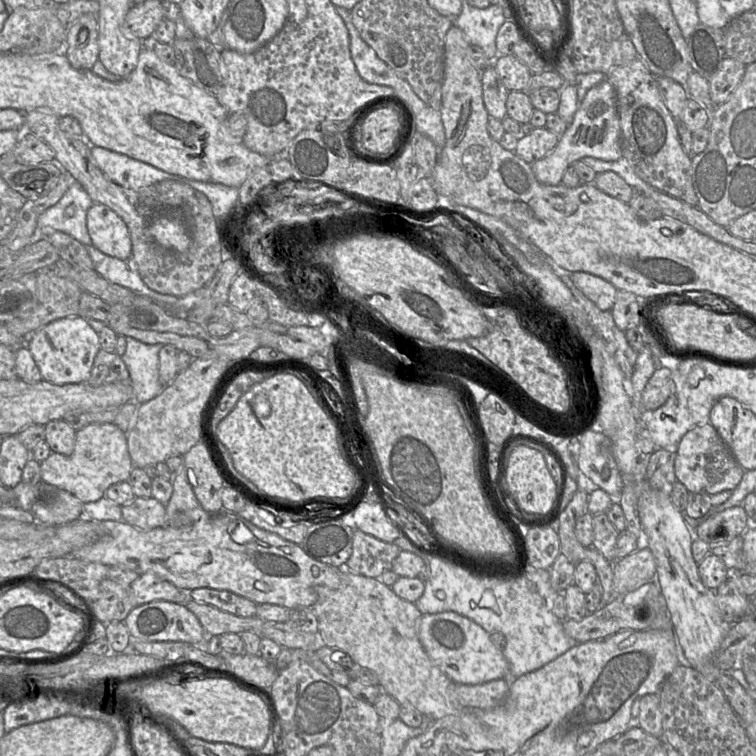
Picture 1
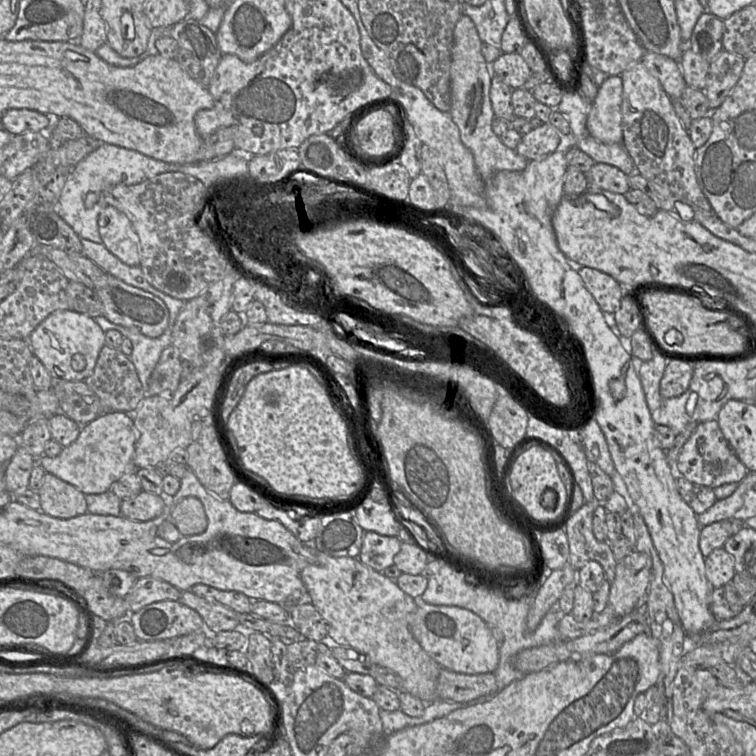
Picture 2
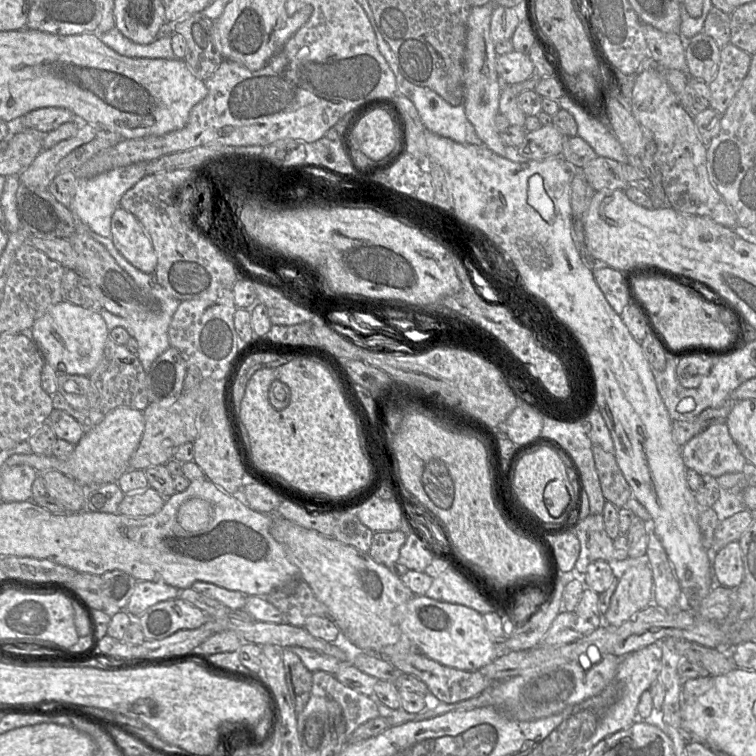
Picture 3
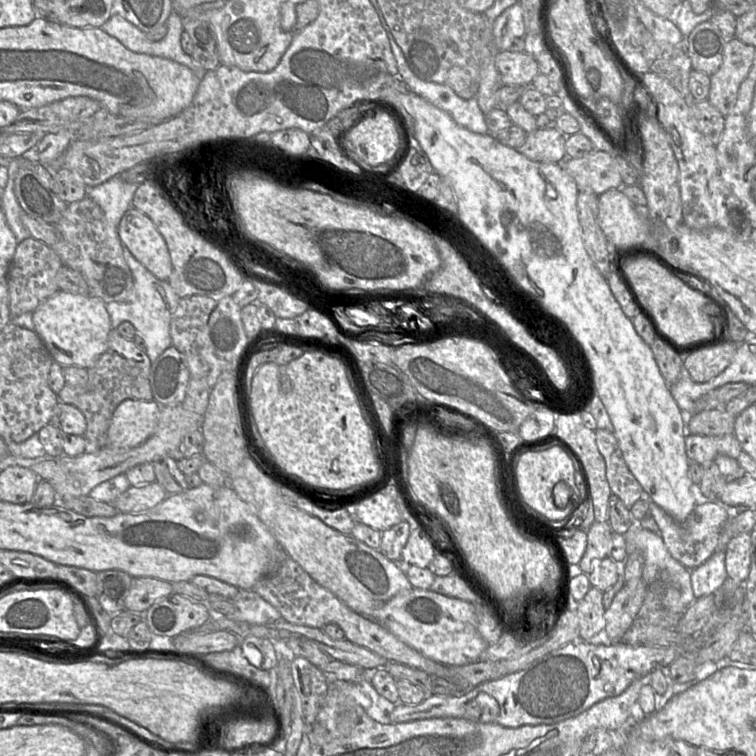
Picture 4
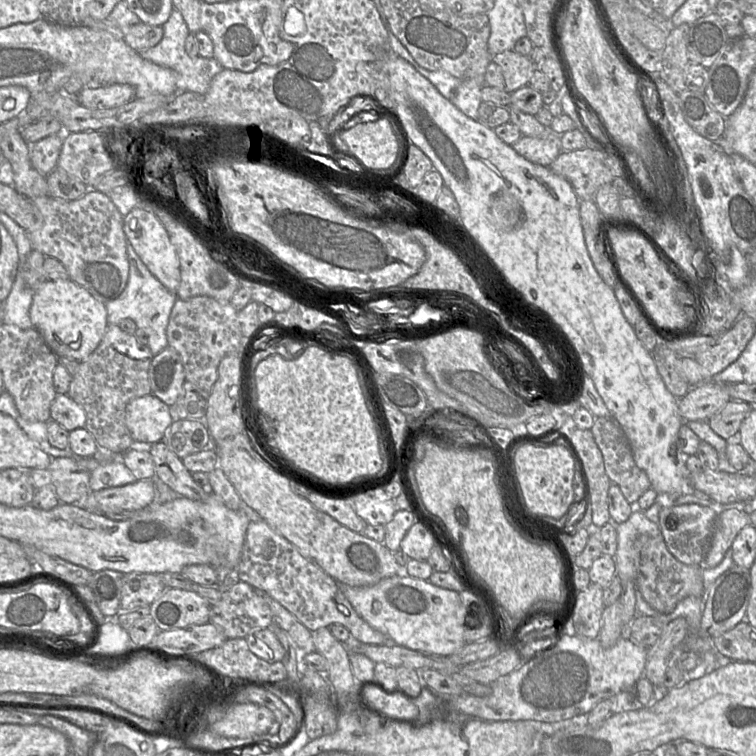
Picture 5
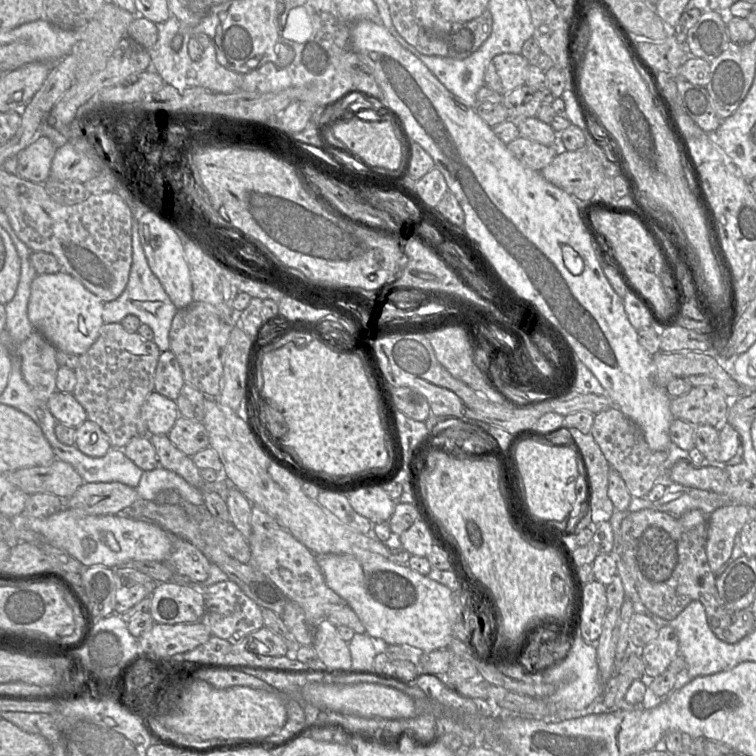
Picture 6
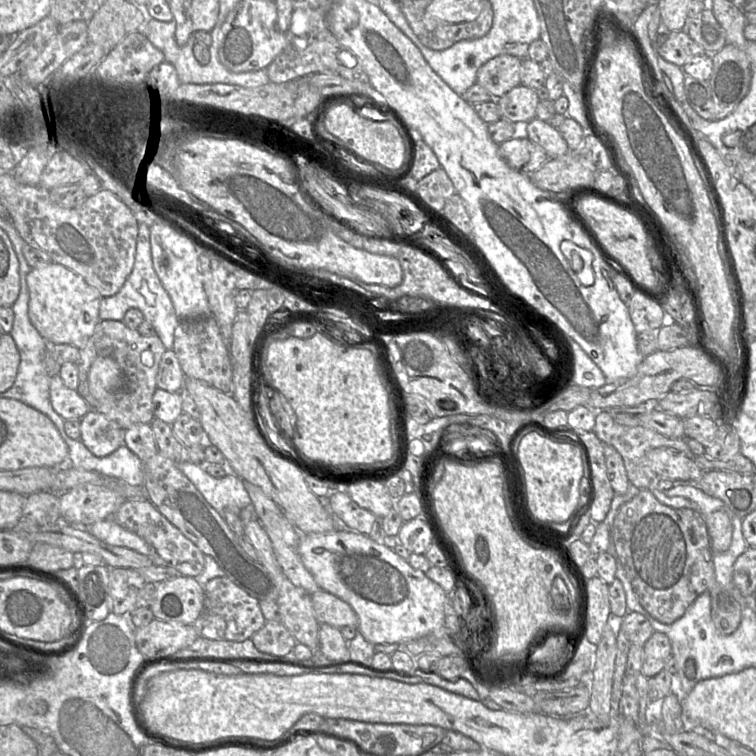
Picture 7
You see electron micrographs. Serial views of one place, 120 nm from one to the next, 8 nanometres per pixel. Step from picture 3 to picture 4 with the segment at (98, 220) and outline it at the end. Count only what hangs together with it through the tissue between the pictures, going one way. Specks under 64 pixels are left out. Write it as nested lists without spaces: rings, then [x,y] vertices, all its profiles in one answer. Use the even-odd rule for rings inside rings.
[[[115,176],[93,187],[88,187],[87,196],[103,210],[106,219],[118,227],[124,213],[132,206],[138,183],[129,183]]]

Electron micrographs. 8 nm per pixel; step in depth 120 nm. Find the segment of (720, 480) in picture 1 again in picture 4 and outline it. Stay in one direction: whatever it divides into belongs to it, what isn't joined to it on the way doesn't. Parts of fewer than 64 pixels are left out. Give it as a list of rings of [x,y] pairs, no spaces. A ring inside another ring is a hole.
[[[734,433],[722,436],[686,434],[685,450],[688,459],[700,465],[709,464],[717,455],[737,459],[742,452],[740,442]]]

